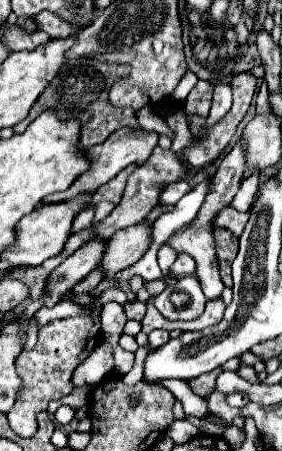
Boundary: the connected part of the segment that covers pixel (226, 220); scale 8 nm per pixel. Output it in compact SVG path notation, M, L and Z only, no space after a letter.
M223 208L219 212L219 216L215 218L215 228L223 226L223 228L229 228L235 236L241 236L247 220L249 220L249 214L247 212L237 212L233 208Z

